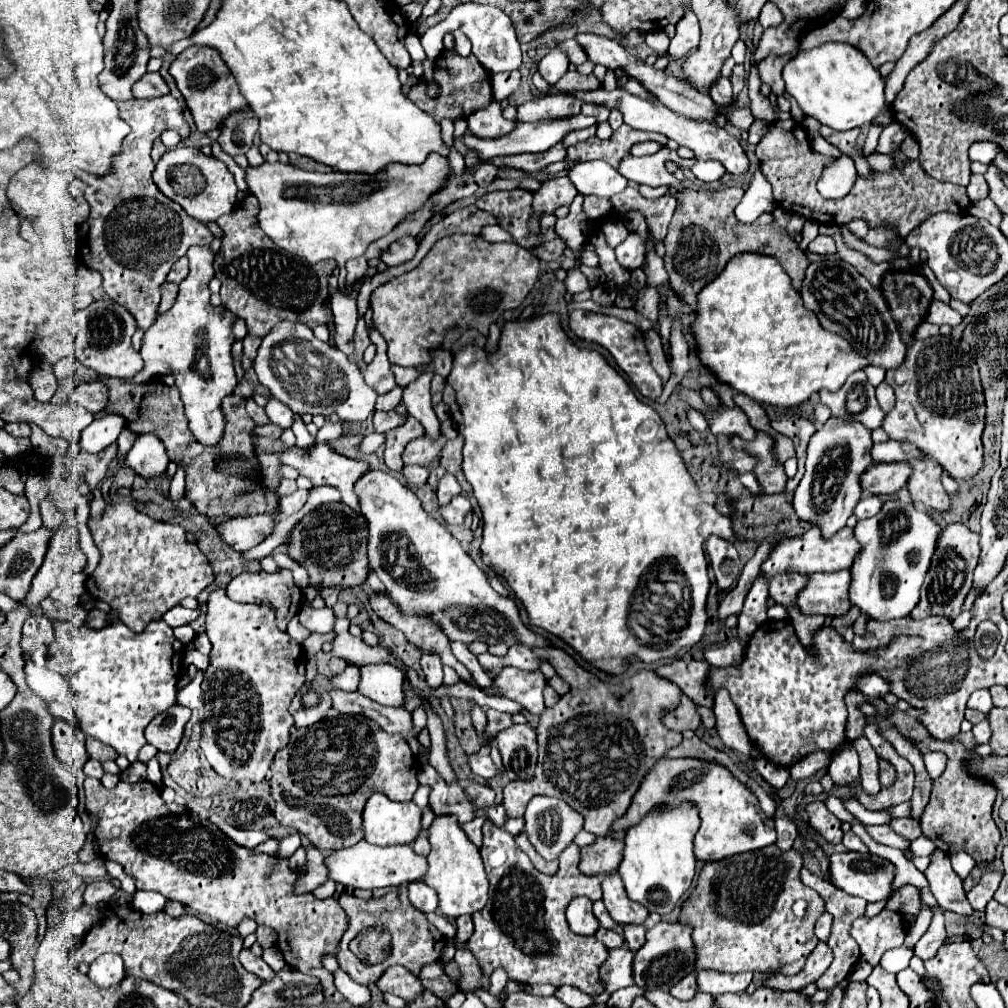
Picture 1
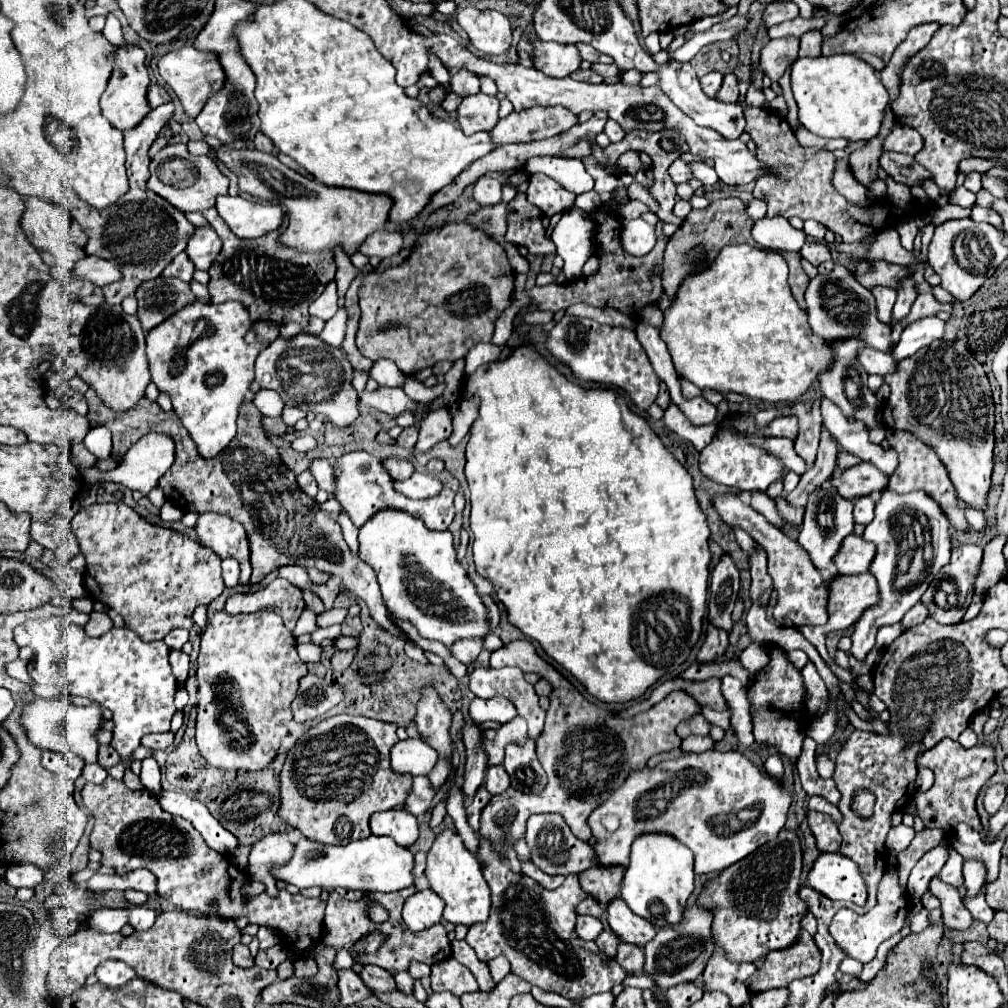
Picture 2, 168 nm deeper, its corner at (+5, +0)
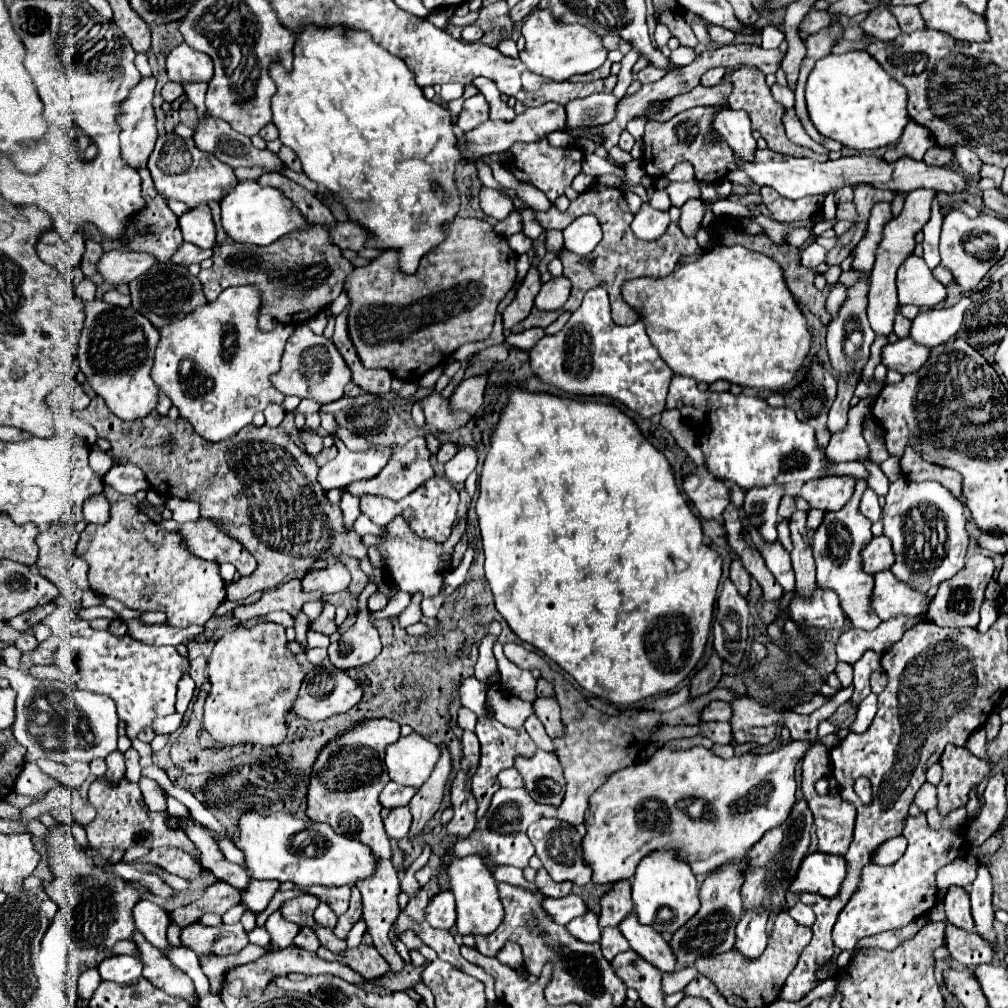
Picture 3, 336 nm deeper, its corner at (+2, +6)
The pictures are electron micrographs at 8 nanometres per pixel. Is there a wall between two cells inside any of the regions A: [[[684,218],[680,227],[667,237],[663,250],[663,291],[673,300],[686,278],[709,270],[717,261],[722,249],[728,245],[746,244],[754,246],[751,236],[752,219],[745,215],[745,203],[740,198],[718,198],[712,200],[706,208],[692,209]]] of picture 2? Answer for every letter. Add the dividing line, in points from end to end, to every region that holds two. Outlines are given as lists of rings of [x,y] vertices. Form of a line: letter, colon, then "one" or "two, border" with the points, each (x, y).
A: one

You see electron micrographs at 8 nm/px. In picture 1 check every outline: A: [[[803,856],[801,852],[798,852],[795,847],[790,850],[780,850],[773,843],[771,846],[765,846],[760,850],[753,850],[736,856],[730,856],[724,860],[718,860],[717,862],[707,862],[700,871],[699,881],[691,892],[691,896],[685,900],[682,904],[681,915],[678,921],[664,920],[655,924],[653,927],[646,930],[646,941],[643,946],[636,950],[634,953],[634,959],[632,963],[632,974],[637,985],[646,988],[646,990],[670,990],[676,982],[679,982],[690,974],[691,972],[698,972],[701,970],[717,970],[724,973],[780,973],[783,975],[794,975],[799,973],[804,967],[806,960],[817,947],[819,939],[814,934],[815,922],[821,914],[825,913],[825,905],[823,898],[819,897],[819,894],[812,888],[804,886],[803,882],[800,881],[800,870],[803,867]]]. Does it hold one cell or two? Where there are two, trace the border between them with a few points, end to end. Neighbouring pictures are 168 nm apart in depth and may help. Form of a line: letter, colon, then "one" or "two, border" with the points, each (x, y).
A: two, border (678, 921), (687, 923), (691, 927), (691, 941), (695, 949), (694, 965), (697, 971)

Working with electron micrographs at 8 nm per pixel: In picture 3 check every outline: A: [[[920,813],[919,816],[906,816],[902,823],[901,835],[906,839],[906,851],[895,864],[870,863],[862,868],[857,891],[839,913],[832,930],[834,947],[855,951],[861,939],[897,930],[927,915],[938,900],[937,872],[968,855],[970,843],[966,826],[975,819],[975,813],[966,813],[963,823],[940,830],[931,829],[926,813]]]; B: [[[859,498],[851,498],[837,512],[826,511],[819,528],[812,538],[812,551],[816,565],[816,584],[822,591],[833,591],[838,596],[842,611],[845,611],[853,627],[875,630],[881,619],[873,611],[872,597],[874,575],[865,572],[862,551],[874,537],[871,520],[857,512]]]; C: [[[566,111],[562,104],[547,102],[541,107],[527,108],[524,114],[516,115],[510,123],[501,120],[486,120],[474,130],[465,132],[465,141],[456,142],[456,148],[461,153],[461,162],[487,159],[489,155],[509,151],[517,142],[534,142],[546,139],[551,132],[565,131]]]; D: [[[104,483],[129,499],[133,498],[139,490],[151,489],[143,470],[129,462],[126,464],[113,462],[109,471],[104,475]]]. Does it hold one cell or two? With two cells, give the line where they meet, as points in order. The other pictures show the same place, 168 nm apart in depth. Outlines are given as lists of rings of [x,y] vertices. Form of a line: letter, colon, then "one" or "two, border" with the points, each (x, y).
A: one
B: one
C: one
D: one

